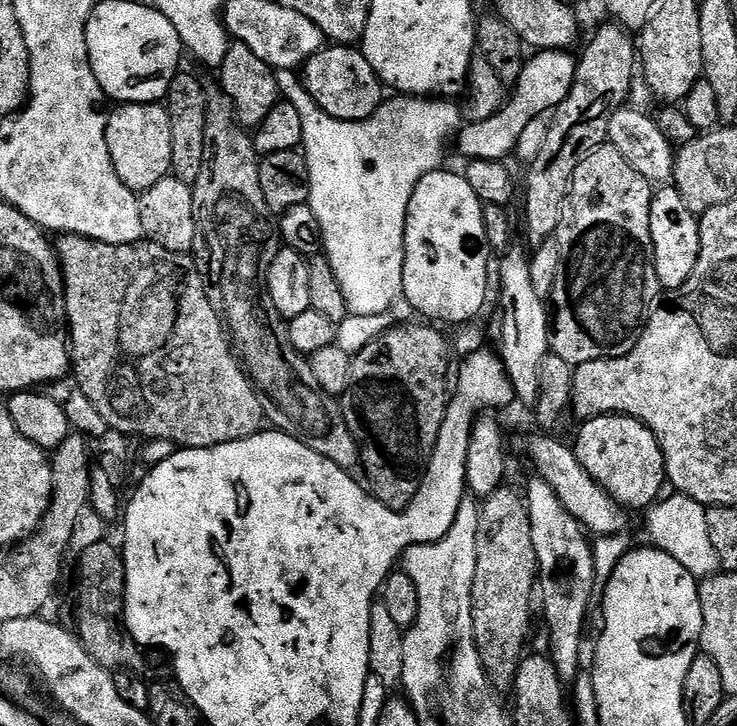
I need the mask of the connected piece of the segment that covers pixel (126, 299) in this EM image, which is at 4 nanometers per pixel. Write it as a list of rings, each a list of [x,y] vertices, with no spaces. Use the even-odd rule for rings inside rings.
[[[67,234],[61,235],[57,240],[60,241],[55,241],[54,247],[60,261],[60,270],[64,277],[64,315],[66,317],[66,331],[70,337],[71,344],[70,372],[73,377],[76,375],[76,384],[80,387],[81,394],[92,403],[93,410],[96,411],[114,431],[121,432],[124,436],[144,436],[143,439],[145,441],[169,440],[180,448],[213,448],[214,446],[225,444],[226,442],[245,440],[246,437],[255,436],[257,432],[261,431],[266,417],[260,405],[260,399],[258,398],[258,394],[252,389],[252,384],[246,378],[246,374],[240,369],[240,364],[236,360],[236,355],[232,352],[232,348],[228,344],[228,338],[224,334],[224,327],[218,322],[218,318],[210,306],[208,295],[204,289],[204,279],[201,278],[199,272],[197,272],[196,265],[191,255],[171,252],[151,242],[141,242],[139,244],[103,244],[97,240],[87,240],[81,236],[70,236]]]

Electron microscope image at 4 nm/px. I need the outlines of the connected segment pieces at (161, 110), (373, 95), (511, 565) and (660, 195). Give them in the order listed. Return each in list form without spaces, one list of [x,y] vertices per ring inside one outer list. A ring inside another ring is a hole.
[[[157,102],[154,104],[130,104],[127,106],[117,107],[117,112],[114,111],[108,117],[108,125],[106,126],[106,146],[110,152],[110,158],[112,159],[112,166],[116,171],[121,183],[125,184],[130,191],[137,194],[150,190],[150,186],[154,186],[154,182],[164,179],[169,175],[172,170],[172,151],[170,150],[170,118],[168,117],[168,109],[163,103]]]
[[[352,46],[321,48],[303,64],[302,83],[312,101],[335,120],[369,120],[386,99],[386,88],[380,83],[378,74],[370,66],[363,51]]]
[[[502,486],[481,503],[478,524],[477,551],[474,582],[472,583],[471,616],[472,632],[479,656],[485,663],[485,675],[495,689],[509,689],[516,667],[521,659],[526,633],[530,630],[530,606],[538,582],[537,558],[534,554],[527,503],[508,486]]]
[[[664,186],[653,195],[650,206],[650,238],[652,261],[658,274],[661,289],[675,290],[685,284],[694,274],[694,266],[700,253],[700,222],[680,197],[675,187]]]

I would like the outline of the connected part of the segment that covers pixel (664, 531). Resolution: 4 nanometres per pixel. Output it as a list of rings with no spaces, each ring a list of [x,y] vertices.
[[[679,494],[665,495],[663,499],[647,509],[648,536],[651,547],[661,548],[674,562],[686,566],[690,575],[697,578],[715,576],[721,571],[718,553],[710,542],[710,534],[706,527],[706,514],[708,508],[703,504],[694,502],[689,496]]]

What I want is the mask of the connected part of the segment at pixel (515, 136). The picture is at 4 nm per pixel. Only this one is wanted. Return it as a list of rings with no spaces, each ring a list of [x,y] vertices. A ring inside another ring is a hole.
[[[568,50],[555,52],[537,51],[529,55],[524,62],[524,68],[520,71],[518,82],[511,89],[506,102],[497,113],[486,121],[476,120],[469,123],[470,126],[461,127],[458,133],[460,140],[460,152],[465,161],[469,160],[499,160],[507,161],[516,151],[518,142],[531,120],[539,120],[555,113],[556,107],[570,94],[574,86],[574,74],[576,73],[575,55]]]

